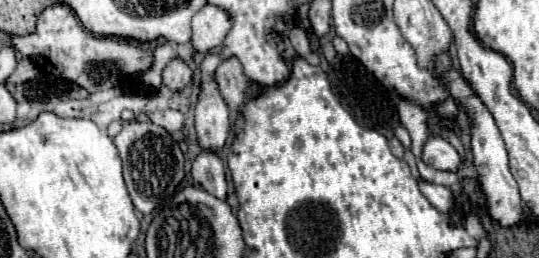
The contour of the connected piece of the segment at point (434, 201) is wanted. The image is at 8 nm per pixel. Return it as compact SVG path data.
M418 180L418 188L422 190L422 194L428 198L428 202L432 206L436 206L438 210L442 212L448 212L454 204L454 198L452 198L452 190L446 188L446 186L438 186L438 184L432 184L432 182L424 182L424 180Z

